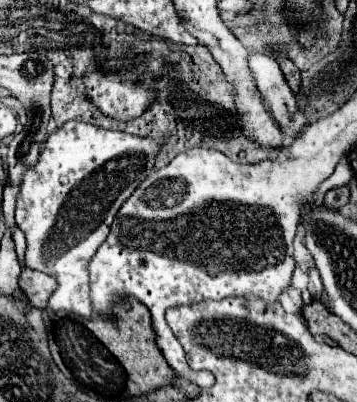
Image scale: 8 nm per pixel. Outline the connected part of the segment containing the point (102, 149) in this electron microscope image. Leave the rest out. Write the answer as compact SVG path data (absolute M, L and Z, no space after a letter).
M68 121L46 139L40 149L40 159L36 167L24 173L16 203L16 223L26 235L26 267L54 277L60 285L60 293L66 293L66 299L70 299L72 295L74 315L80 315L84 319L94 317L88 297L88 263L100 243L108 237L112 219L118 213L120 205L152 171L156 151L158 141L150 137L136 137L120 131L100 129L96 125L80 121Z

